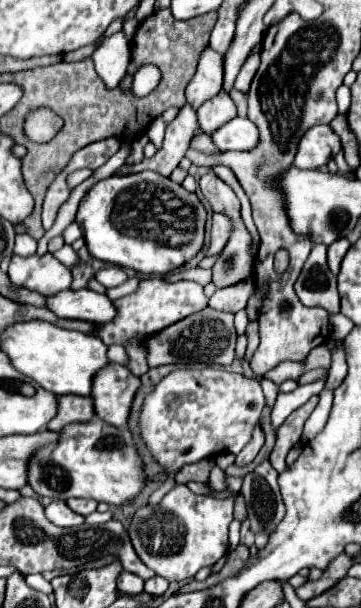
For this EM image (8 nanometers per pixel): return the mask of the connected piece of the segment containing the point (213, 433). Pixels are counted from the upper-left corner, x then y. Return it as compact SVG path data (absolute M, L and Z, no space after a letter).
M235 359L229 366L216 364L216 368L212 365L207 365L206 363L189 363L187 367L177 368L176 370L173 370L171 374L167 374L167 376L165 376L165 378L145 396L145 402L143 402L141 414L139 414L139 432L141 432L141 440L145 442L149 454L153 456L153 460L155 460L157 464L161 464L163 470L165 470L167 474L175 474L175 472L179 472L183 466L193 464L193 462L199 462L199 460L203 460L203 458L207 458L207 456L217 456L217 454L239 454L241 448L251 440L251 432L253 432L253 428L255 428L255 424L257 424L259 416L261 416L261 410L263 410L263 406L265 406L265 400L263 400L263 392L261 392L260 378L253 375L253 371L248 362L246 362L245 372L242 362L245 361Z

